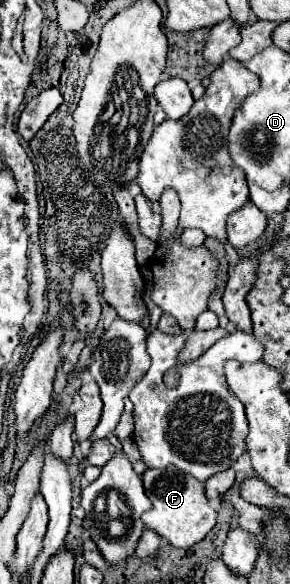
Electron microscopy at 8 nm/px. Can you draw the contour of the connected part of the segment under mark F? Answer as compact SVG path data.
M168 465L166 469L146 469L142 473L144 489L154 509L142 515L142 521L148 529L154 529L174 547L192 547L202 541L206 533L216 525L216 511L210 507L204 495L204 483L194 479L188 473Z

